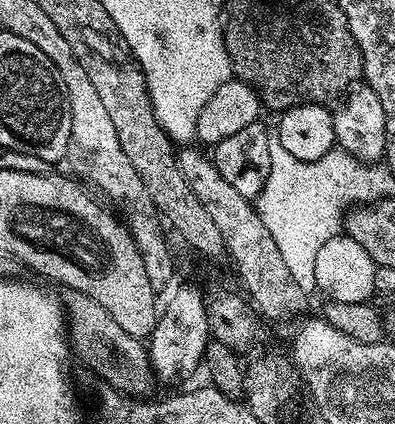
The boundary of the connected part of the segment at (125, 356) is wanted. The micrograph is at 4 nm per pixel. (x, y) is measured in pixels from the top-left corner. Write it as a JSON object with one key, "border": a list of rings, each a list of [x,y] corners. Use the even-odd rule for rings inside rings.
{"border":[[[69,290],[63,298],[63,309],[67,315],[67,333],[71,350],[77,354],[105,381],[112,389],[121,391],[126,396],[145,396],[155,383],[155,375],[149,360],[149,351],[142,339],[133,338],[91,296]]]}

